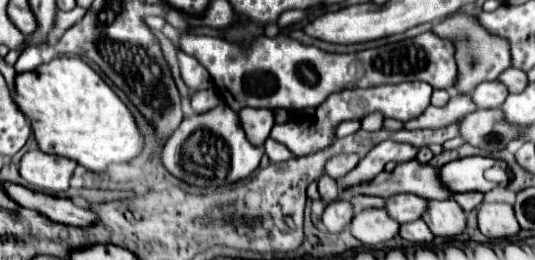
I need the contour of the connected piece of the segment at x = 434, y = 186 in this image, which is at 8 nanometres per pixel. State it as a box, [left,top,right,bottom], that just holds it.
[338,160,450,200]

